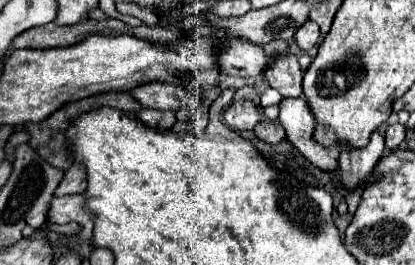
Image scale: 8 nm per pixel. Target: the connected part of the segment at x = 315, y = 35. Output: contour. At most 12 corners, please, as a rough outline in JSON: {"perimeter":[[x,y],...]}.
{"perimeter":[[308,20],[294,34],[302,52],[310,52],[320,38],[318,24]]}

